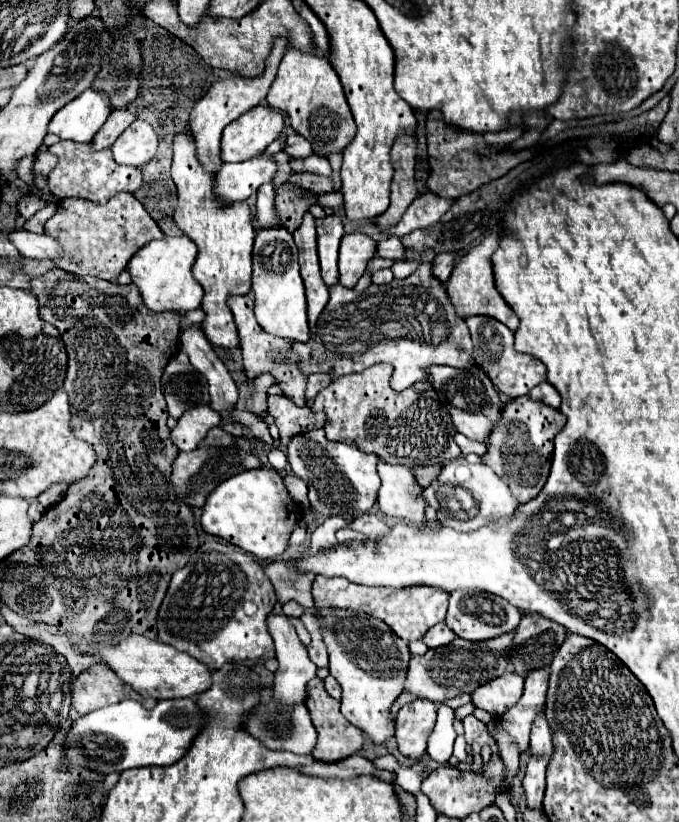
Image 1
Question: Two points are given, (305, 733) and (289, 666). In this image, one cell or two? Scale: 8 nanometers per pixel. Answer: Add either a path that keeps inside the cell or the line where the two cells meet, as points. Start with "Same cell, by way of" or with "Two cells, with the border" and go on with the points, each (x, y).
Two cells, with the border (273, 687), (274, 697), (277, 700), (279, 700), (279, 702), (285, 703), (286, 705), (296, 703), (305, 704)

